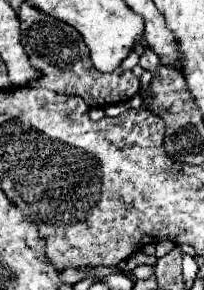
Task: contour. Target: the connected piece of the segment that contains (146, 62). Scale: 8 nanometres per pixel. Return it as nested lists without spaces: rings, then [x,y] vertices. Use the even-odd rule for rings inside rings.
[[[146,49],[144,55],[140,57],[140,67],[146,69],[146,71],[150,71],[150,73],[156,73],[158,71],[158,61],[160,59],[156,57],[156,53],[152,49]]]

